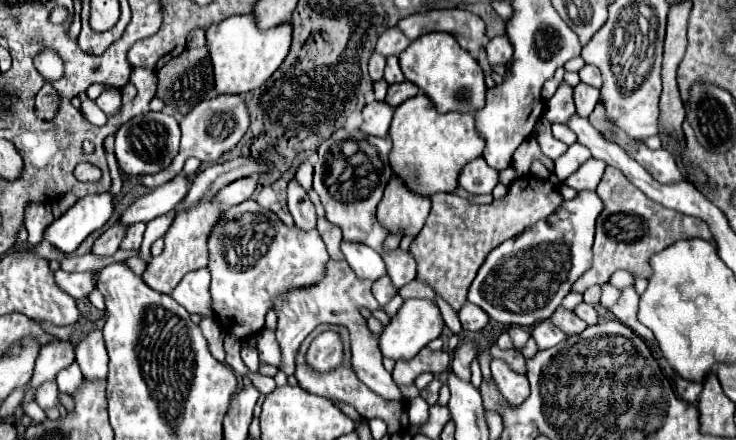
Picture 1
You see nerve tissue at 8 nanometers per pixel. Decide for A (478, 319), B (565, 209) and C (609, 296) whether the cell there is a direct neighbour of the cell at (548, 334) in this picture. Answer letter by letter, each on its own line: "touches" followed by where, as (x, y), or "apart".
A: apart
B: touches (541, 320)
C: apart

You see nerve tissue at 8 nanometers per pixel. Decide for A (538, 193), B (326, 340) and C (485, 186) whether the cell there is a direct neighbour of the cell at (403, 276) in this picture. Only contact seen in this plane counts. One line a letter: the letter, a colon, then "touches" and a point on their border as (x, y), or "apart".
A: touches (415, 264)
B: apart
C: apart

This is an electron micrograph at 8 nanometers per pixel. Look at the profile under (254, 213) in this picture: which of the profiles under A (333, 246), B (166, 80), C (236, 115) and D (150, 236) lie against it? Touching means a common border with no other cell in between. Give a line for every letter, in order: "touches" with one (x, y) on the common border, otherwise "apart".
A: touches (323, 242)
B: apart
C: apart
D: apart

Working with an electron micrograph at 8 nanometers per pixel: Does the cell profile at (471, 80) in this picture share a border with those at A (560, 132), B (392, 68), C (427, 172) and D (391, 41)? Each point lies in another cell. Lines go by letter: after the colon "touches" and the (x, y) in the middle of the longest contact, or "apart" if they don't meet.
A: apart
B: touches (400, 68)
C: touches (442, 112)
D: touches (405, 49)

